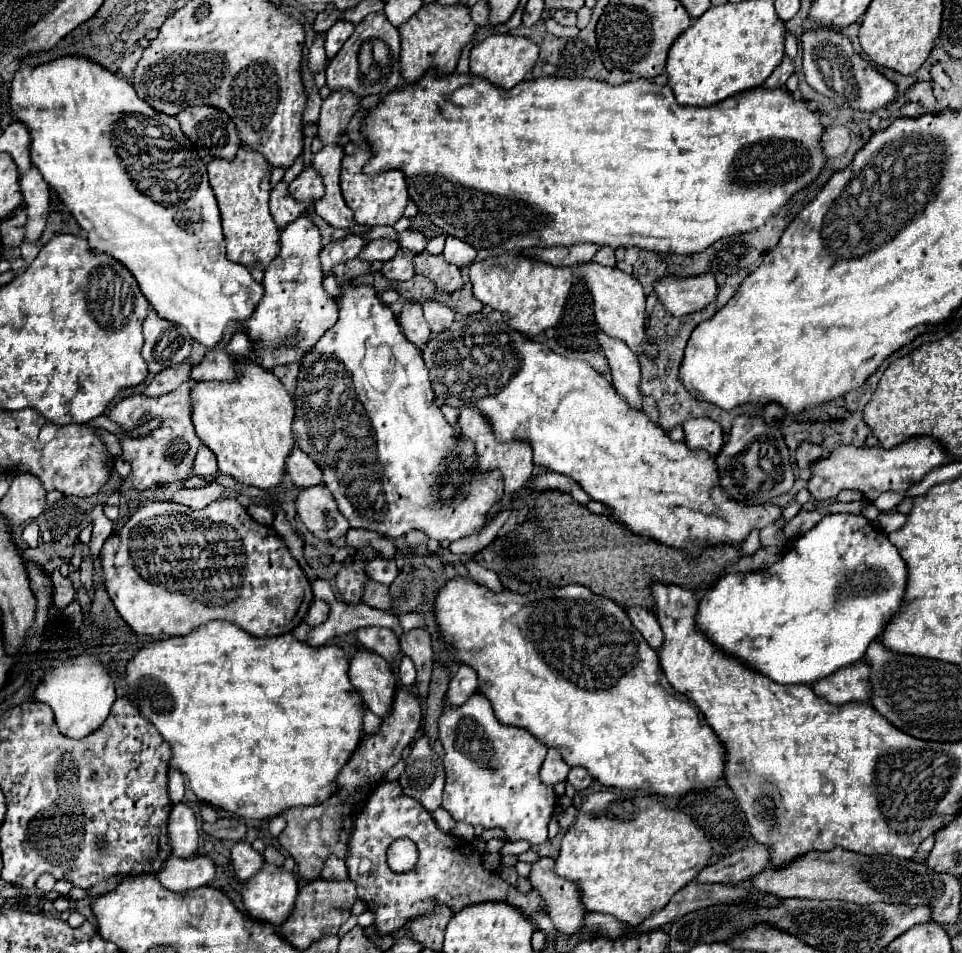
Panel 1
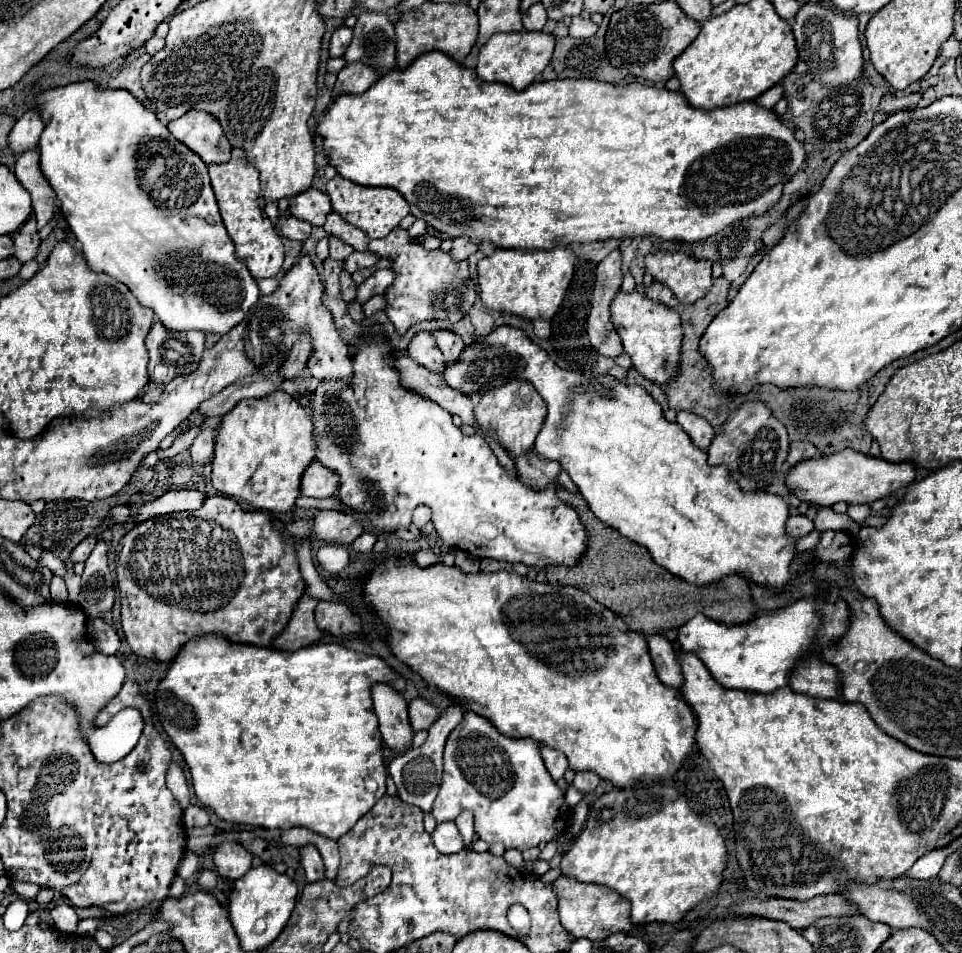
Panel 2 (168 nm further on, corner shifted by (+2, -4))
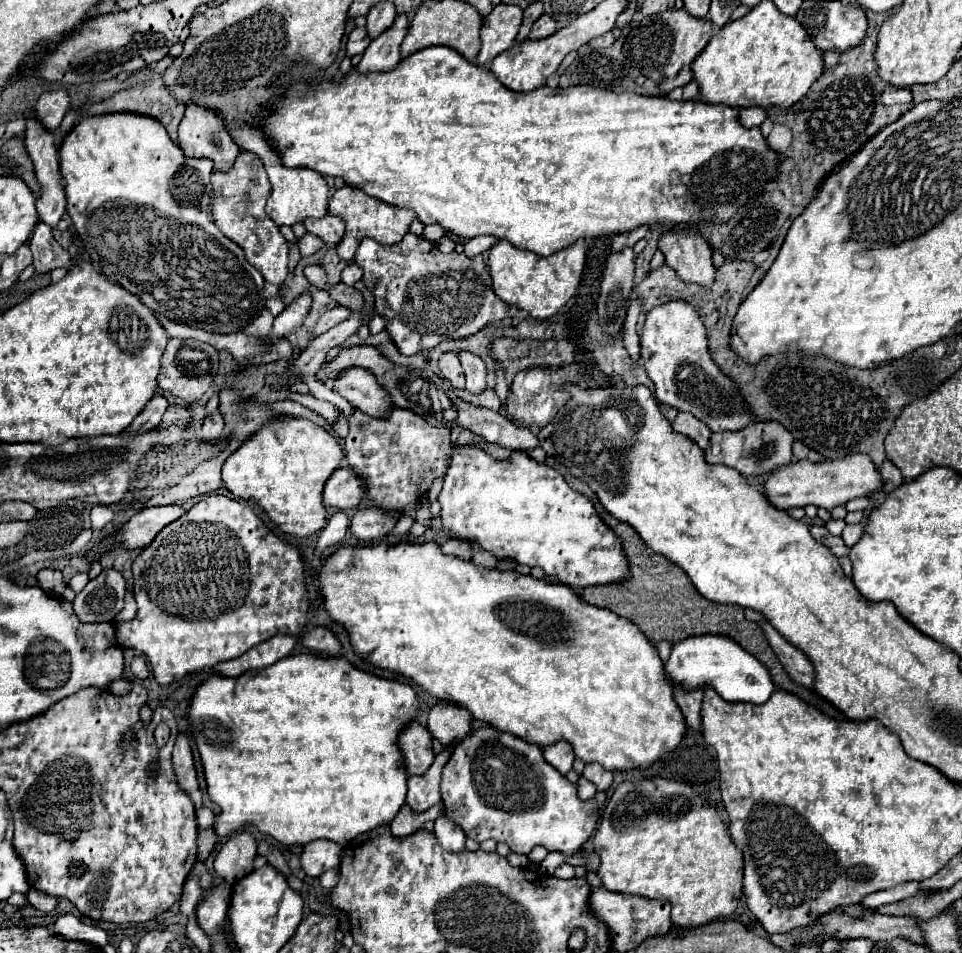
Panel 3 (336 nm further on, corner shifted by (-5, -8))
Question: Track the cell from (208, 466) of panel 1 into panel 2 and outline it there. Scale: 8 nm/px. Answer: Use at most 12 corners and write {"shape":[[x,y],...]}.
{"shape":[[202,428],[190,446],[194,464],[214,452],[214,428]]}

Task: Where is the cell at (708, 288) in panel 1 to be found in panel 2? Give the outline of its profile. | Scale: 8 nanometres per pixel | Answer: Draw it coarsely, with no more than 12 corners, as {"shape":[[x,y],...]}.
{"shape":[[656,250],[644,262],[684,304],[712,286],[710,260]]}

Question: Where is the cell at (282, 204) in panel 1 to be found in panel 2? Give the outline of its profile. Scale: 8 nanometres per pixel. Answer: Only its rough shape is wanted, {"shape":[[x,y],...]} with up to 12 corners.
{"shape":[[286,216],[282,232],[290,240],[304,240],[310,236],[312,226]]}

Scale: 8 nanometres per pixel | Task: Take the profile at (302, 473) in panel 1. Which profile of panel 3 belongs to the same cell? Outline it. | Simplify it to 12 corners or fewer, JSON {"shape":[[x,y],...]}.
{"shape":[[337,468],[323,488],[323,502],[351,510],[363,498],[363,482]]}

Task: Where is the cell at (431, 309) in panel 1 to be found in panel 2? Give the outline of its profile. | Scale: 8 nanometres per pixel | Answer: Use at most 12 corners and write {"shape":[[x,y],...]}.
{"shape":[[434,332],[448,364],[458,362],[466,346],[462,336]]}

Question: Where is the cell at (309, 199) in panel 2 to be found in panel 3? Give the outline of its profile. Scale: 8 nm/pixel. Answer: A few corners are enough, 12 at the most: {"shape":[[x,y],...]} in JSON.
{"shape":[[327,212],[303,222],[307,232],[337,244],[345,232],[343,218]]}

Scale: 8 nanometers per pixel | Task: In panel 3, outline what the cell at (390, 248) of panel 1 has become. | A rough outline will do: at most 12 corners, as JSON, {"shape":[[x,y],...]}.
{"shape":[[351,262],[343,272],[341,280],[353,286],[361,280],[361,268]]}

